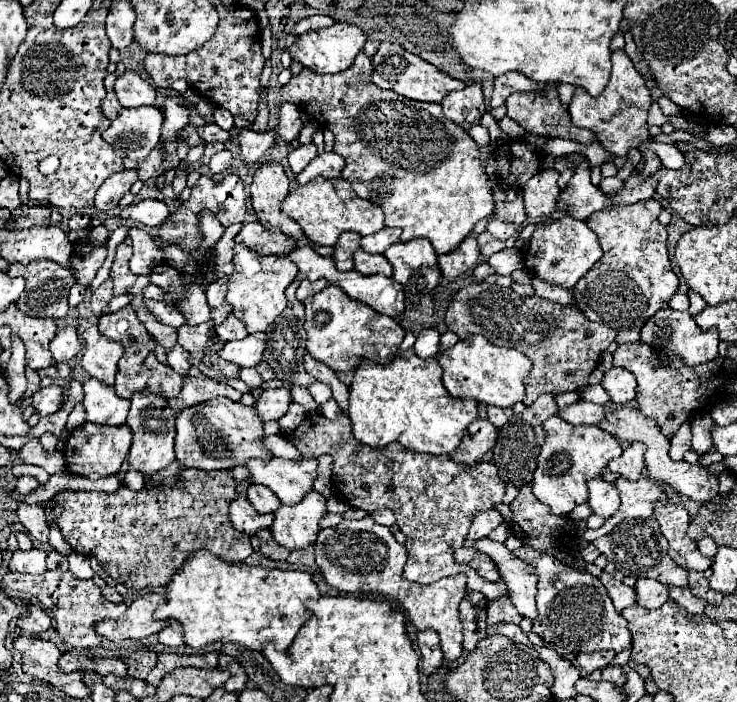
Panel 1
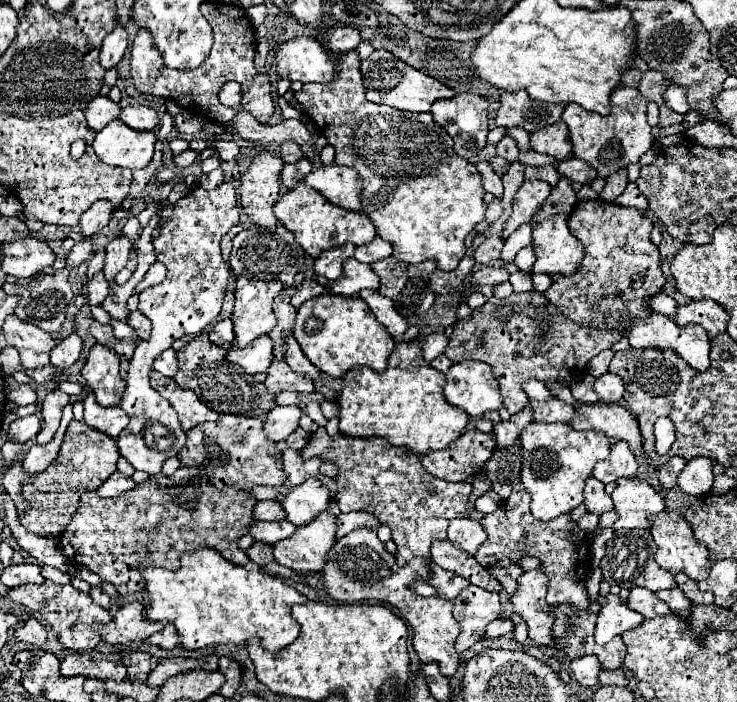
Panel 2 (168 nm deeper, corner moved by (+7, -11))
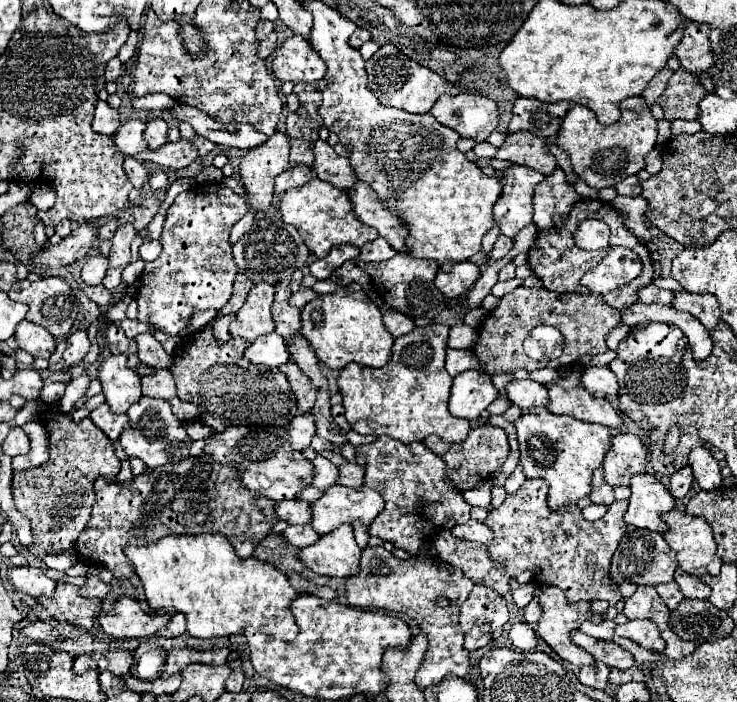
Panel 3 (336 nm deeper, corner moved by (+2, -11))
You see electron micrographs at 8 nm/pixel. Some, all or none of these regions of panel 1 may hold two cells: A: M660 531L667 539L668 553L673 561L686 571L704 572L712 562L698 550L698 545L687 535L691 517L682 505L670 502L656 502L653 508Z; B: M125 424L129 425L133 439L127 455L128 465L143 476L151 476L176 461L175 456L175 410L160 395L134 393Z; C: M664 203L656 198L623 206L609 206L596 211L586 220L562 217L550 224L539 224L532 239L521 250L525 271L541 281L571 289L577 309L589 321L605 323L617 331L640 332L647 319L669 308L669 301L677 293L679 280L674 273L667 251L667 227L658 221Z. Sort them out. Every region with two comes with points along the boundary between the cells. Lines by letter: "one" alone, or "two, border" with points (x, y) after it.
A: one
B: one
C: two, border (586, 220), (585, 223), (598, 239), (602, 253), (599, 259), (573, 285), (571, 290)

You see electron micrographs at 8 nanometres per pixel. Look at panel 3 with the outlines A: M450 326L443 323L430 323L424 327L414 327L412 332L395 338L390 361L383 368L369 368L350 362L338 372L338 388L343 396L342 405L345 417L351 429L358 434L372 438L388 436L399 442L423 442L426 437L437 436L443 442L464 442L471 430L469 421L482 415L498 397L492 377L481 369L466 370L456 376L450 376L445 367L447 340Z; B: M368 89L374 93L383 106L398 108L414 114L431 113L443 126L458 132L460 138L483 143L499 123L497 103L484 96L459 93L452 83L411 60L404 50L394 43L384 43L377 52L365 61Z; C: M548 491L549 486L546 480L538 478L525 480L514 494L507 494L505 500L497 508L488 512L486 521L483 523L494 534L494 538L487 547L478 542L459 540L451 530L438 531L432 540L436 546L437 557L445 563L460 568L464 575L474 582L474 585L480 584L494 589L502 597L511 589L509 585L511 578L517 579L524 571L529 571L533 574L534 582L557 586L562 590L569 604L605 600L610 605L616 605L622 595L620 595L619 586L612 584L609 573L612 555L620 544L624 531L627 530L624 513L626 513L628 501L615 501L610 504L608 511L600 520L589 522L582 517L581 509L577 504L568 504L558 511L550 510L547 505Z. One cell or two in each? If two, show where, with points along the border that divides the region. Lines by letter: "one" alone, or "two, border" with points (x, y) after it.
A: two, border (453, 376), (447, 409), (454, 415), (469, 420)
B: two, border (459, 93), (444, 93), (431, 106), (430, 112)
C: two, border (487, 547), (487, 554), (511, 577)

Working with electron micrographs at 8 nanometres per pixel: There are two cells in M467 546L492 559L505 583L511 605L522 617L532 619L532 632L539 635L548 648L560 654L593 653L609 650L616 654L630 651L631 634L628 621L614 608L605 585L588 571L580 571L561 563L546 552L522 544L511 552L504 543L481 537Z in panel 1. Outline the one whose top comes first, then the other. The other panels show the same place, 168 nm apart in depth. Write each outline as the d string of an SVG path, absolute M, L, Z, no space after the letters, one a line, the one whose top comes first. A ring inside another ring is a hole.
M481 537L475 541L468 541L467 546L473 547L485 553L492 559L496 569L500 572L500 578L505 583L511 605L516 607L522 617L537 618L537 592L538 576L528 563L515 557L514 552L509 551L504 543L492 541L488 537Z
M522 544L515 557L528 563L538 576L535 603L537 603L537 618L532 621L532 632L539 635L548 648L560 654L593 653L609 650L616 654L630 651L631 634L628 621L614 608L613 601L608 596L605 585L600 578L594 577L588 571L580 571L561 563L546 552L538 551Z

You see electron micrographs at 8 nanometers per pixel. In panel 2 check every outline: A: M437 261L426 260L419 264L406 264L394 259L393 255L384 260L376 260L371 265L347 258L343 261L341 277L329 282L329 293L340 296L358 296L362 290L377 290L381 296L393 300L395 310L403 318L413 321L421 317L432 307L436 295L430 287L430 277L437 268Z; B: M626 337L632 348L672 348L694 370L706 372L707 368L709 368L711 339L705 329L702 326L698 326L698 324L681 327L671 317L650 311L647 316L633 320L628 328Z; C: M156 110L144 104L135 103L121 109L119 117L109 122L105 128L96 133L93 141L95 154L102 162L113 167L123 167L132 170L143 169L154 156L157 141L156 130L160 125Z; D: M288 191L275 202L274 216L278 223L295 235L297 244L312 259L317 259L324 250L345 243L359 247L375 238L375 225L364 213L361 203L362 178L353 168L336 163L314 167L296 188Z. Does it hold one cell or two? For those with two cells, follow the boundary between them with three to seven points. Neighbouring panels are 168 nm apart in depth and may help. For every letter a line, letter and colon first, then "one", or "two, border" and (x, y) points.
A: two, border (370, 265), (369, 267), (379, 280), (377, 290)
B: one
C: two, border (118, 119), (133, 130), (153, 130), (155, 132)
D: two, border (301, 181), (305, 181), (340, 207), (363, 213)

